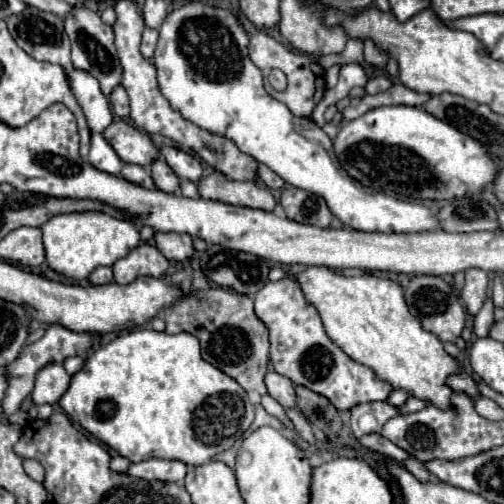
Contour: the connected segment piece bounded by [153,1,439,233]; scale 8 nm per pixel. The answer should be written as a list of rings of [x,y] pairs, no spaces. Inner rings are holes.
[[[193,1],[193,3],[185,3],[181,7],[177,7],[173,13],[169,13],[161,25],[161,31],[159,31],[159,41],[157,41],[157,51],[153,55],[153,61],[155,61],[155,67],[157,67],[157,81],[159,81],[159,87],[161,87],[161,93],[167,97],[167,101],[171,103],[171,107],[175,111],[179,111],[181,115],[185,115],[185,119],[189,119],[191,123],[197,123],[201,129],[207,129],[207,131],[213,131],[213,133],[219,133],[219,135],[225,135],[229,139],[233,139],[237,143],[237,147],[255,157],[259,163],[267,165],[271,171],[275,171],[281,179],[285,179],[289,185],[293,187],[299,187],[299,189],[309,189],[313,191],[315,195],[321,195],[327,203],[329,203],[329,209],[331,213],[345,225],[345,227],[351,227],[351,229],[359,229],[359,231],[381,231],[381,233],[413,233],[413,231],[435,231],[439,229],[439,223],[437,223],[437,217],[427,209],[421,201],[417,199],[409,199],[404,197],[398,197],[395,195],[385,195],[385,193],[377,193],[373,191],[371,187],[363,187],[359,181],[355,181],[353,177],[349,177],[343,168],[339,164],[336,156],[333,152],[332,140],[323,133],[323,130],[319,125],[315,125],[311,119],[301,119],[301,117],[295,117],[283,103],[275,101],[263,87],[263,77],[261,77],[261,71],[249,61],[247,57],[247,43],[249,43],[249,37],[245,33],[243,27],[239,27],[237,19],[233,17],[233,13],[229,9],[221,9],[221,7],[211,7],[207,3],[201,3],[201,1]]]

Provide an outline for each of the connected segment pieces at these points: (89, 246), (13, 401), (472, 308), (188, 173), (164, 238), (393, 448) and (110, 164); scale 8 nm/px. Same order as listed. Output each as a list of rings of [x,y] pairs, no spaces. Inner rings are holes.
[[[73,211],[65,215],[55,215],[43,227],[45,255],[51,269],[57,273],[81,281],[101,265],[113,265],[117,259],[129,255],[131,249],[139,245],[139,229],[129,219],[117,219],[103,211]]]
[[[51,325],[39,341],[35,341],[35,343],[31,343],[31,345],[23,347],[21,355],[19,355],[11,365],[7,365],[9,387],[7,387],[7,393],[5,393],[5,397],[3,397],[3,411],[5,411],[5,417],[7,417],[11,423],[21,423],[21,425],[25,425],[29,415],[21,411],[21,403],[23,403],[23,399],[33,391],[37,373],[39,373],[45,365],[49,365],[49,363],[63,363],[67,357],[85,355],[85,353],[89,351],[89,347],[95,345],[95,341],[99,343],[99,339],[101,339],[101,335],[93,335],[93,333],[75,333],[75,331],[65,329],[65,327],[61,327],[61,325]]]
[[[481,269],[465,271],[465,287],[461,291],[461,297],[471,315],[477,315],[477,311],[481,309],[483,299],[487,297],[487,289],[489,289],[489,275],[485,271]]]
[[[161,147],[161,155],[177,177],[189,179],[191,183],[199,183],[199,179],[203,177],[203,167],[193,155],[177,147]]]
[[[155,233],[155,245],[171,261],[187,261],[195,253],[193,239],[185,233]]]
[[[379,433],[363,435],[363,437],[359,439],[359,443],[361,443],[361,447],[365,447],[365,449],[369,449],[369,451],[373,451],[373,453],[379,453],[381,457],[387,457],[387,459],[391,459],[391,461],[395,461],[395,463],[403,463],[405,459],[411,457],[407,451],[403,451],[403,449],[397,447],[397,445],[393,445],[389,439],[381,437]]]
[[[101,133],[91,135],[91,151],[89,151],[89,163],[97,167],[99,171],[119,175],[121,173],[121,159],[117,157],[115,149],[107,143],[107,139]]]

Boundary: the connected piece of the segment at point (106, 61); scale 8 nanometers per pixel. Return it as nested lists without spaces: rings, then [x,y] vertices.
[[[77,7],[73,11],[73,15],[69,15],[65,19],[65,31],[71,39],[71,57],[73,57],[73,65],[77,69],[83,69],[87,71],[89,75],[93,75],[99,85],[101,85],[101,91],[105,97],[111,95],[111,91],[121,85],[121,79],[123,79],[123,67],[119,63],[119,57],[117,57],[117,49],[115,49],[115,35],[113,35],[113,29],[109,25],[105,25],[99,17],[99,13],[95,11],[89,11],[85,7]]]

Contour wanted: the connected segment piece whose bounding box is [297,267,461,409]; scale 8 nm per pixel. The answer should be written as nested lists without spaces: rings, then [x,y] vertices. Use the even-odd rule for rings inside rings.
[[[307,267],[305,273],[297,275],[297,283],[303,289],[305,299],[317,307],[327,335],[351,359],[367,365],[377,379],[387,381],[393,389],[403,389],[411,393],[411,397],[427,401],[437,409],[453,409],[451,407],[453,389],[447,385],[447,377],[461,373],[461,363],[443,349],[443,343],[437,339],[437,335],[425,331],[421,323],[409,313],[403,297],[403,287],[399,283],[395,283],[385,275],[343,277],[327,267]]]

